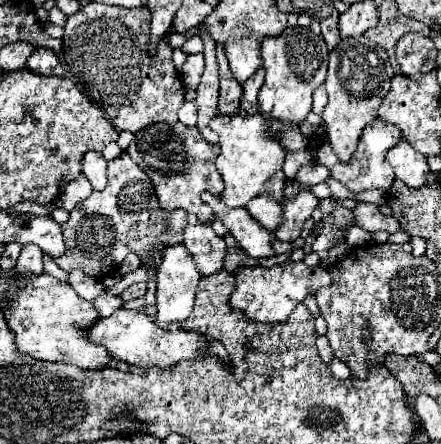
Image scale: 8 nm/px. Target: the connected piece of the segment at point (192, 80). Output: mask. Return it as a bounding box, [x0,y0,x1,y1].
[182,53,204,89]

